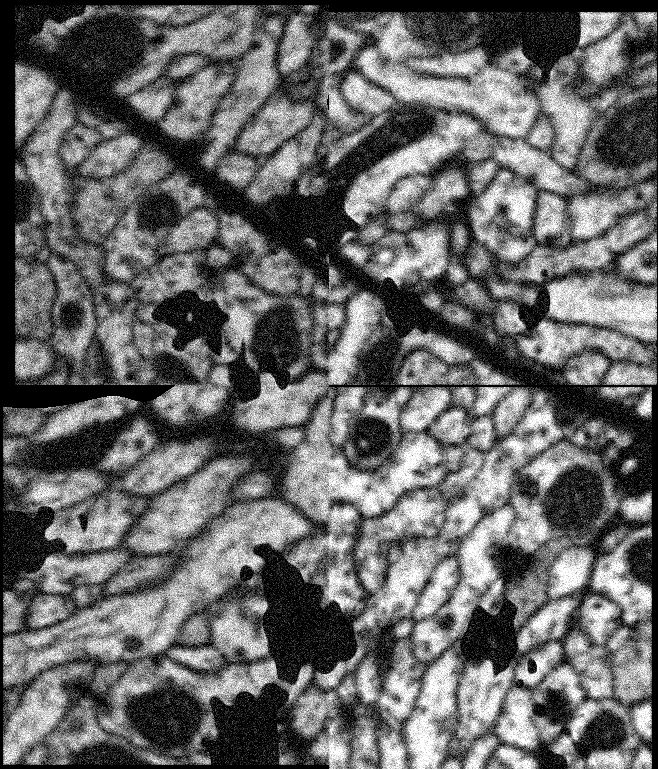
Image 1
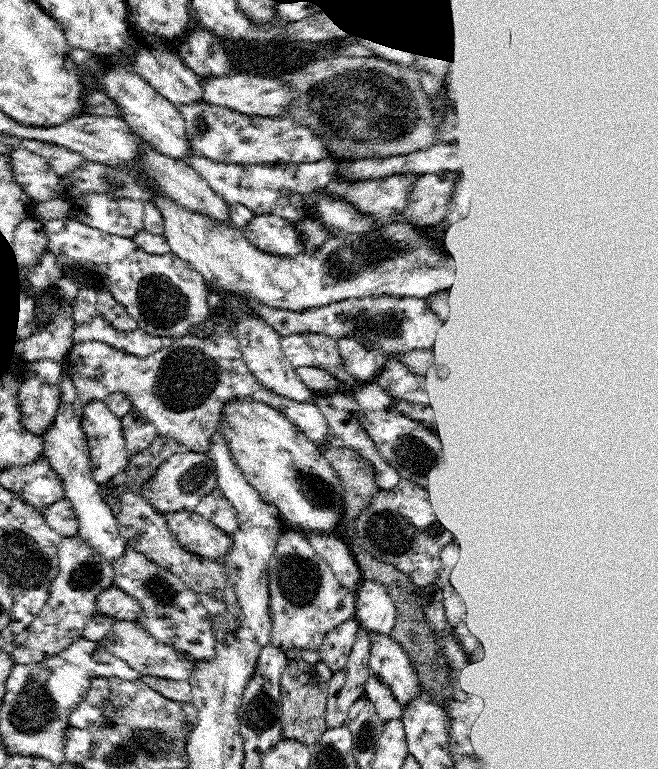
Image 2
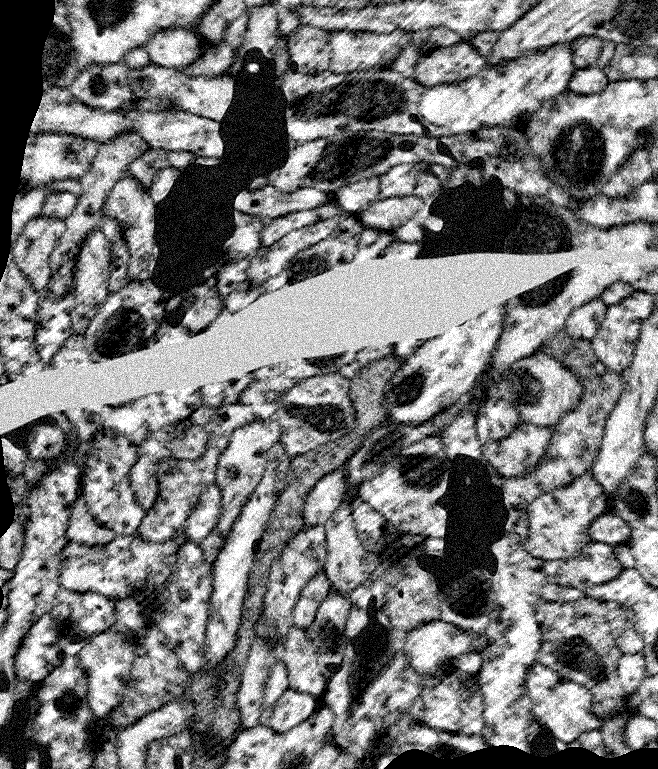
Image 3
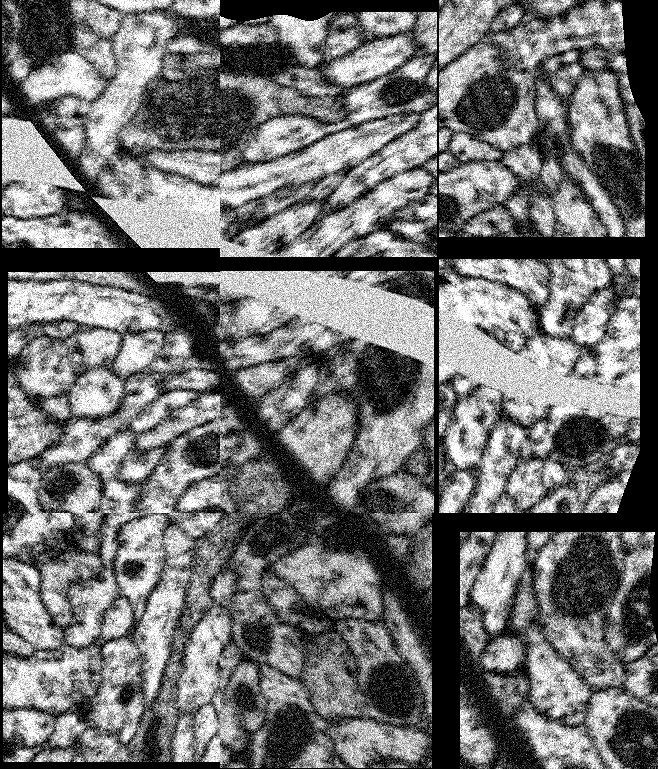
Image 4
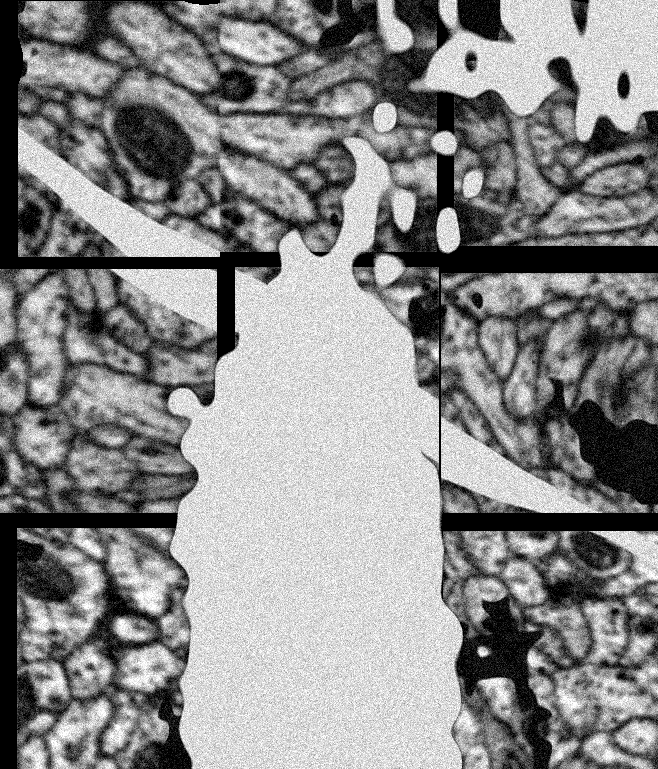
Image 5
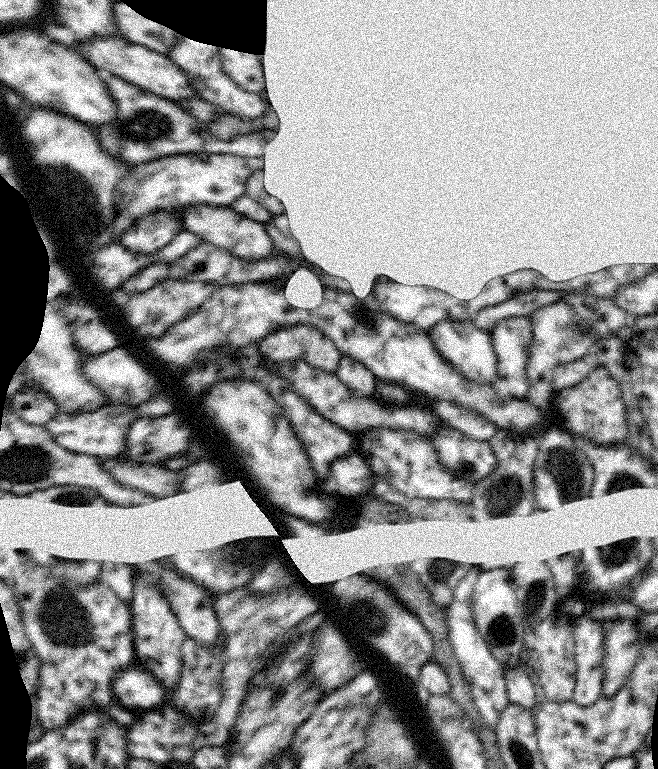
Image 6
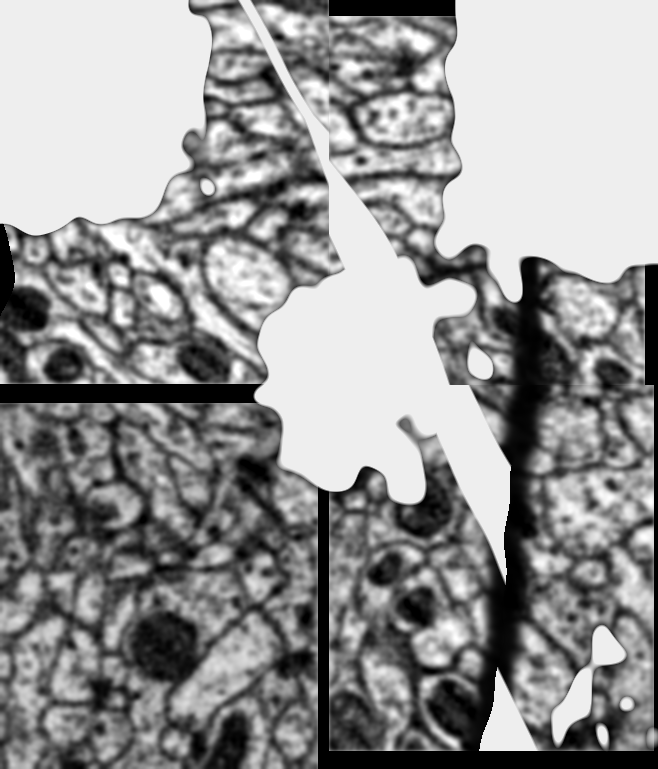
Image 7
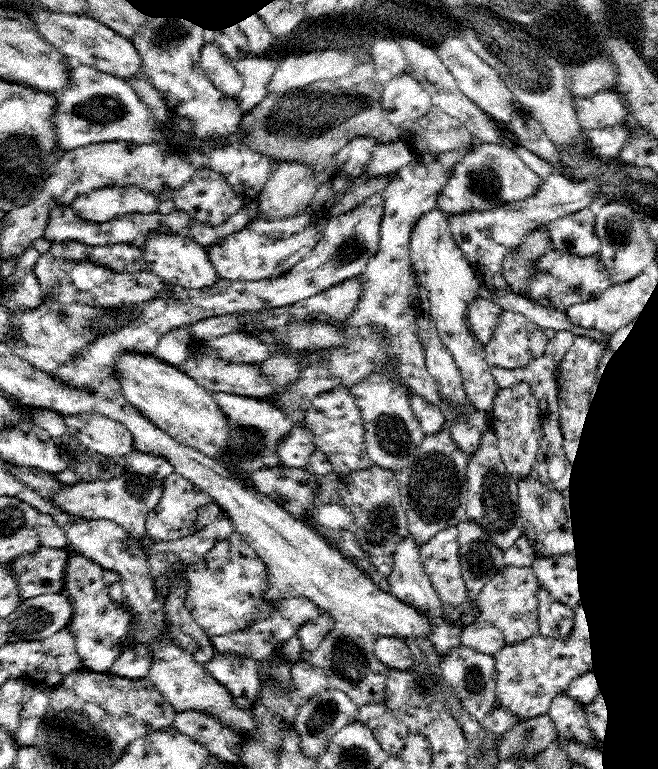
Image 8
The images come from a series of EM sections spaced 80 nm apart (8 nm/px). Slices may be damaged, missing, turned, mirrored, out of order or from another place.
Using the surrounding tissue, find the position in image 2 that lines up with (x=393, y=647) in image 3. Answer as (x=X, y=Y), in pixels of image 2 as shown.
(x=317, y=764)

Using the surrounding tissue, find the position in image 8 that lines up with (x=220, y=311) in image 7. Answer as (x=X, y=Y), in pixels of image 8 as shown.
(x=158, y=435)

